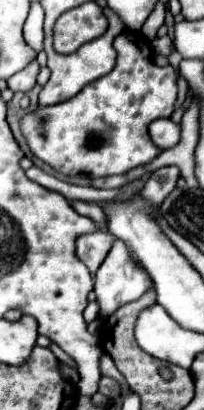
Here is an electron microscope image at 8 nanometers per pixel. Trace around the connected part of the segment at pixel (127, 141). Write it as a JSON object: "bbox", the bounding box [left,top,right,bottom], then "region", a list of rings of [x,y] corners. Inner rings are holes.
{"bbox":[20,30,178,178],"region":[[[124,30],[116,36],[114,48],[118,52],[118,62],[114,70],[90,84],[86,84],[74,98],[64,100],[60,104],[52,106],[38,106],[36,110],[28,112],[20,120],[20,130],[32,150],[32,154],[46,164],[50,164],[56,172],[62,172],[66,176],[78,176],[86,174],[92,178],[100,176],[112,176],[112,174],[126,174],[128,170],[150,162],[160,154],[160,150],[152,144],[148,136],[148,126],[156,118],[166,118],[174,112],[178,88],[176,88],[176,70],[168,64],[166,68],[156,66],[150,60],[152,48],[150,42],[144,38],[142,32]],[[88,138],[100,138],[98,144],[88,146]]]}

